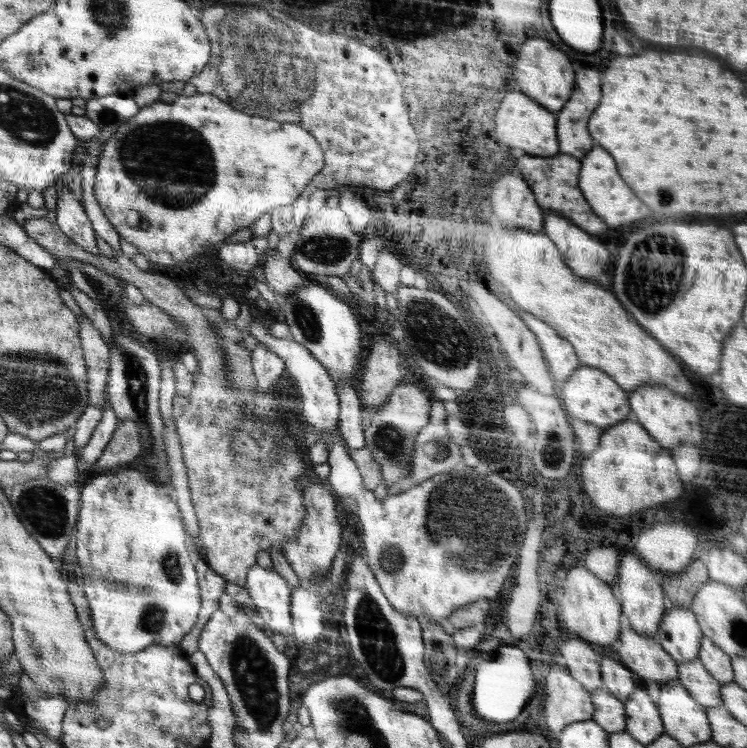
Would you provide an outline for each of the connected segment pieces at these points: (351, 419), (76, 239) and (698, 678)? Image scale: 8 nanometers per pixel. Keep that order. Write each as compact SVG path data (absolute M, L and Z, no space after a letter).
M338 381L335 391L339 396L338 430L350 448L364 448L365 434L361 420L361 404L350 383Z
M66 188L58 190L58 206L56 206L56 224L59 230L72 242L88 252L100 255L96 246L96 233L85 208L76 200L76 196Z
M698 659L677 664L677 670L682 687L704 708L723 704L720 693L722 682L715 680Z

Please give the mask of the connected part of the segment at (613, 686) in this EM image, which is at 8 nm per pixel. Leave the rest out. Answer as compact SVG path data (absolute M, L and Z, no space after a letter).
M600 658L600 674L602 683L607 691L616 696L622 703L632 695L635 685L632 679L632 671L621 662L610 658Z

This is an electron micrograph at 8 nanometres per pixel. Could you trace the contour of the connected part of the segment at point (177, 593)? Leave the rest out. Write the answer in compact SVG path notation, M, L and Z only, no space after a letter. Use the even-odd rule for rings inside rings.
M138 464L98 473L80 489L82 504L73 541L84 577L83 592L90 609L94 638L122 654L139 652L152 645L178 646L198 620L201 596L198 575L187 549L188 534L177 503Z

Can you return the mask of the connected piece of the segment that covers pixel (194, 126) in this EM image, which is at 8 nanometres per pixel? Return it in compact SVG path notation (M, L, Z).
M193 94L192 96L178 96L173 102L156 101L155 103L140 107L140 110L125 120L102 145L99 155L98 172L94 181L94 196L114 230L138 248L148 261L166 266L187 265L190 260L205 253L203 246L207 244L211 249L221 245L226 238L234 232L250 227L255 220L264 214L275 212L284 204L292 204L306 186L318 175L324 166L323 150L318 141L305 128L296 124L280 124L266 118L252 118L228 106L226 102L218 100L212 94Z

